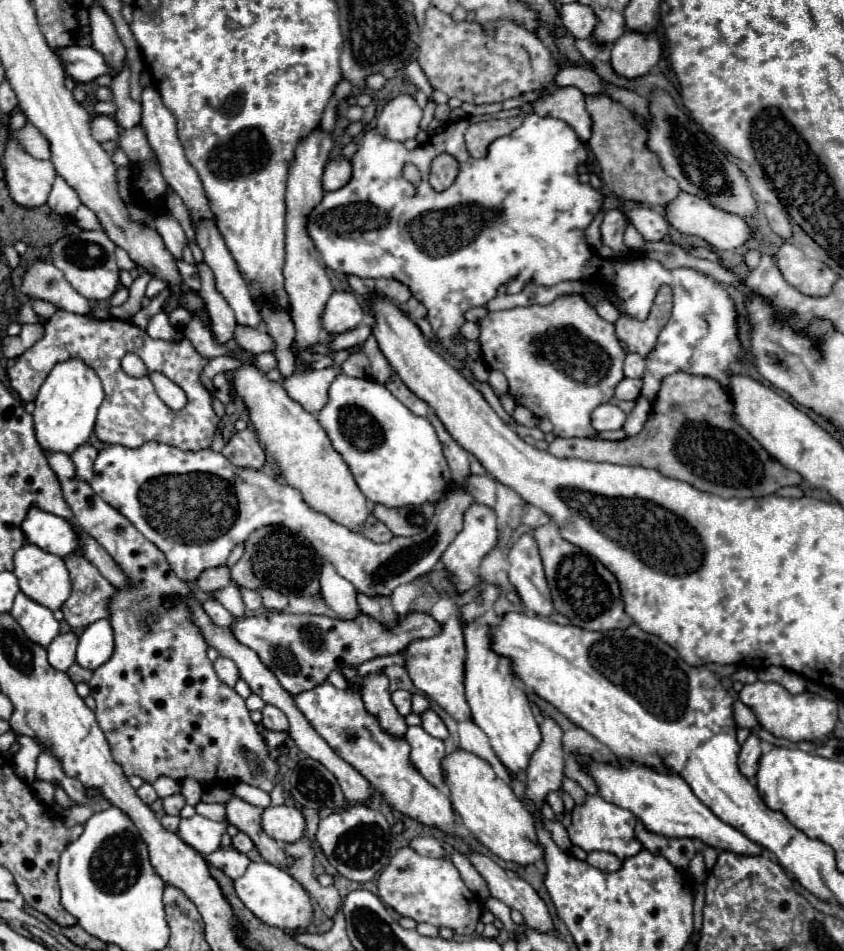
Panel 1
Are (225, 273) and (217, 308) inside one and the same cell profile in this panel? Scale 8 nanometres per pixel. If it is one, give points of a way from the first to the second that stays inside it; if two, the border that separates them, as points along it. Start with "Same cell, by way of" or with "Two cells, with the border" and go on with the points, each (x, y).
Two cells, with the border (203, 261), (208, 264), (214, 273), (218, 292), (224, 296), (226, 302), (232, 307), (236, 324)

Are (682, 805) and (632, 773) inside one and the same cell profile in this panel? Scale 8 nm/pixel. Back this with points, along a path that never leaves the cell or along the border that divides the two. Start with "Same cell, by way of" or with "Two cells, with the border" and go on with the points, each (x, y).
Same cell, by way of (677, 800), (641, 787)

